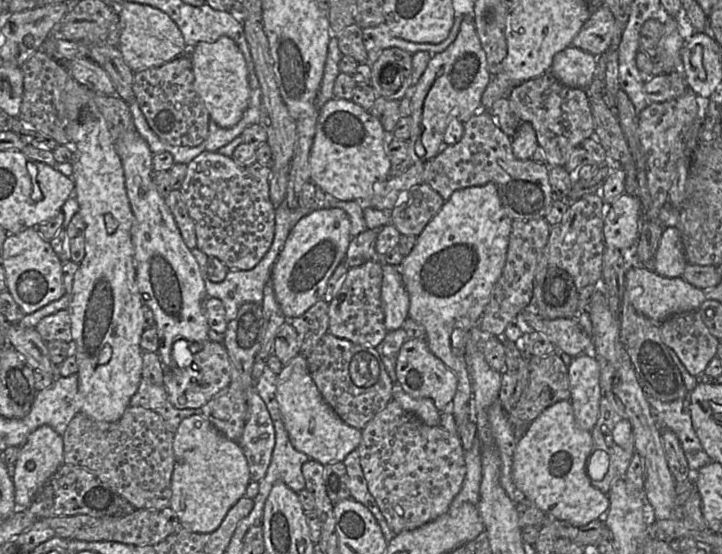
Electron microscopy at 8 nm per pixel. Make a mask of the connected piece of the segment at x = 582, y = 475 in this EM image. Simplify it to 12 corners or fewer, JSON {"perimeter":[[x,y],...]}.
{"perimeter":[[570,400],[517,442],[512,481],[548,516],[584,526],[609,499],[587,473],[591,432]]}

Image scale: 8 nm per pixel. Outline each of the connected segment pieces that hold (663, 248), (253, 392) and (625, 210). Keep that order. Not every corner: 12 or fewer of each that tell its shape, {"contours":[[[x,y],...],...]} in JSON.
{"contours":[[[677,227],[664,228],[655,272],[681,277],[687,263]],[[254,382],[239,445],[251,481],[266,475],[275,428]],[[623,192],[604,218],[605,247],[639,238],[640,203]]]}

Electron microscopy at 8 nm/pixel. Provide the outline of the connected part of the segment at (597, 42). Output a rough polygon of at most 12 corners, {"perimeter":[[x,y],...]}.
{"perimeter":[[606,6],[591,11],[571,46],[606,54],[615,18]]}

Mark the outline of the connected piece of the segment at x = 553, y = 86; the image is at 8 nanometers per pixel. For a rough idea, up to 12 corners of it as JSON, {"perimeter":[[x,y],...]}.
{"perimeter":[[551,72],[508,99],[549,167],[594,137],[585,89]]}

